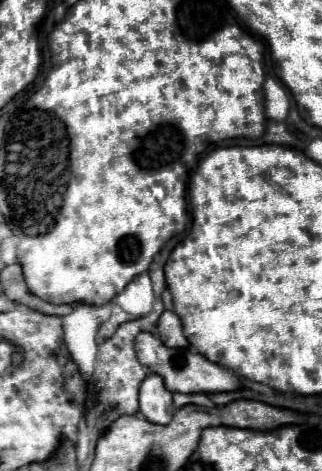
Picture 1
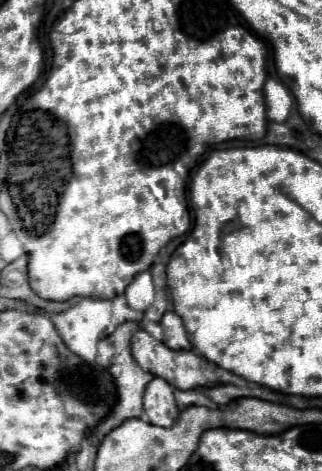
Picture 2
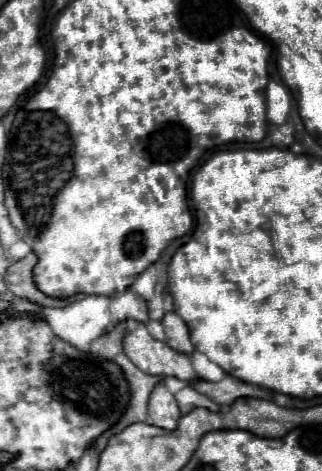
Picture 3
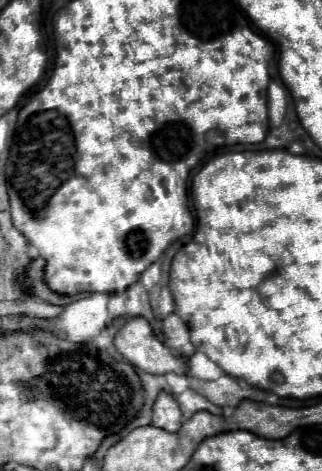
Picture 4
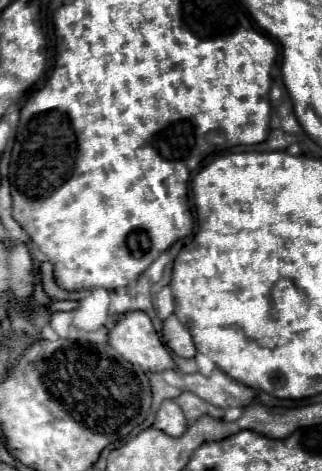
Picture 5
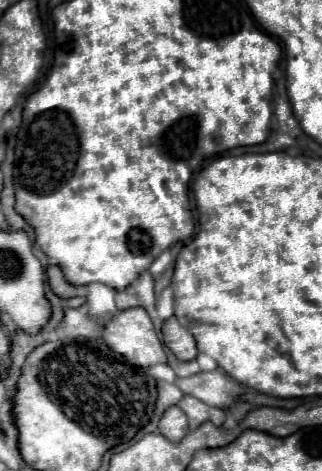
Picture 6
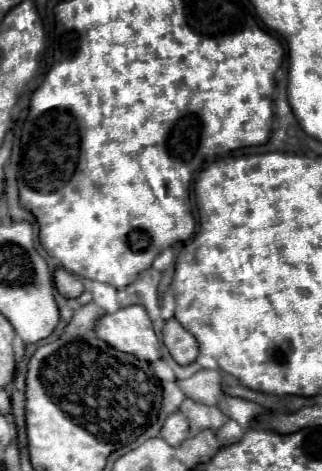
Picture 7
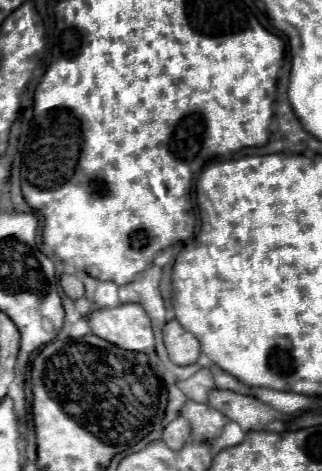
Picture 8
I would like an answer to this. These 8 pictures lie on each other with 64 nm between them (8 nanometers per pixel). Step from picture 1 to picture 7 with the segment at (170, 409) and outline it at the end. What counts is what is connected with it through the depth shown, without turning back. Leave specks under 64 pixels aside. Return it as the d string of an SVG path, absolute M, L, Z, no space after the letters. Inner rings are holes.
M174 412L162 426L160 436L170 444L170 446L180 446L190 434L188 428L188 418L182 412Z

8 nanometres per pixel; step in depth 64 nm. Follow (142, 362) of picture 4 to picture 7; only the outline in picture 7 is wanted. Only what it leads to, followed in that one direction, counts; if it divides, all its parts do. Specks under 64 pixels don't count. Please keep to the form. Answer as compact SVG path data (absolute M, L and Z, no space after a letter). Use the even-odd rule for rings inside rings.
M126 306L112 314L104 314L96 320L94 332L100 340L120 352L128 352L140 360L158 360L158 338L148 322L148 314L142 306Z

